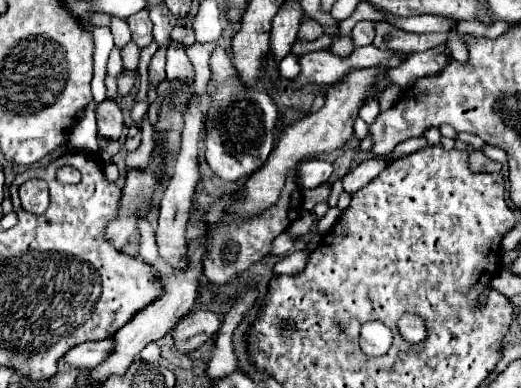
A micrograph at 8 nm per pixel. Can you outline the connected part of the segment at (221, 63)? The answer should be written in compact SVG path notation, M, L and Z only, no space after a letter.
M216 49L212 53L212 85L216 91L210 93L210 111L206 125L206 161L212 171L224 181L238 181L254 173L264 165L274 145L274 127L278 121L276 103L268 93L256 91L254 87L244 87L232 71L230 51Z

